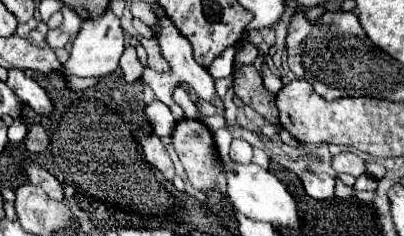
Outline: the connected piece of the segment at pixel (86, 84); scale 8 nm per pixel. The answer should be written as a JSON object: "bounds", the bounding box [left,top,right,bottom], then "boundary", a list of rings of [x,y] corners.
{"bounds":[66,75,99,92],"boundary":[[[71,75],[66,78],[67,86],[75,92],[81,92],[83,90],[86,90],[91,86],[95,86],[95,84],[98,84],[98,82],[99,82],[99,78],[95,78],[95,77],[80,78]]]}

